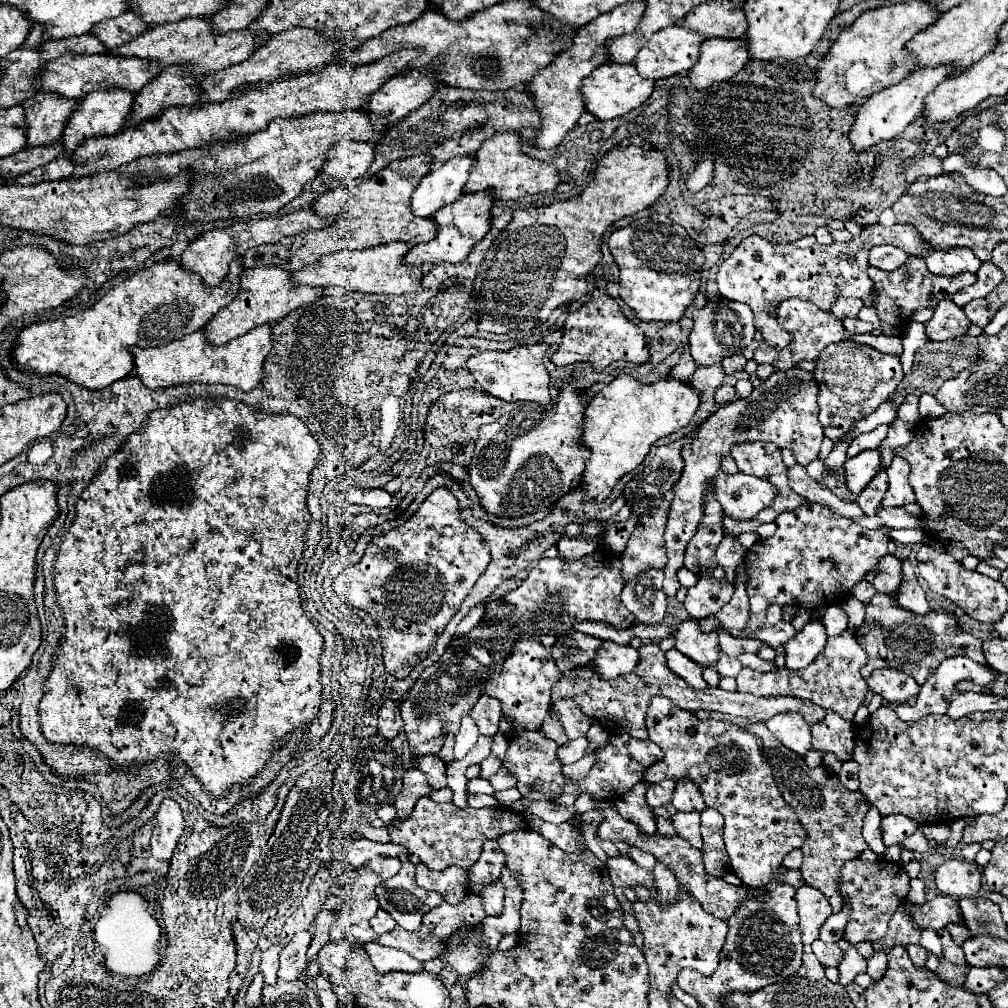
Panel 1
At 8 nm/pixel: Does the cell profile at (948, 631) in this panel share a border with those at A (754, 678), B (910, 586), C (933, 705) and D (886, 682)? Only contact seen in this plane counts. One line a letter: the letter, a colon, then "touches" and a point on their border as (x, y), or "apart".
A: touches (864, 652)
B: touches (911, 612)
C: touches (948, 657)
D: touches (897, 669)

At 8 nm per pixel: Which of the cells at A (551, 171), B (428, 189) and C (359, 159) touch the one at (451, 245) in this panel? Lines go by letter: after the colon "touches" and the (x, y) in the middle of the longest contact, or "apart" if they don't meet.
A: touches (485, 190)
B: touches (449, 203)
C: apart

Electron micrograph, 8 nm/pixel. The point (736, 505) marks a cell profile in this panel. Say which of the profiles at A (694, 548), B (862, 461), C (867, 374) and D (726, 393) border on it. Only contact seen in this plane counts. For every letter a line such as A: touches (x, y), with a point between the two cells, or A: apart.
A: touches (701, 519)
B: apart
C: touches (818, 404)
D: touches (729, 402)

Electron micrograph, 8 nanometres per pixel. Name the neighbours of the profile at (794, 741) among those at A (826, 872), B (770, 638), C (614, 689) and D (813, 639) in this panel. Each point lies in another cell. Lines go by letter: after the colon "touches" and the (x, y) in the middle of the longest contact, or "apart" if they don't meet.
A: touches (780, 741)
B: apart
C: touches (791, 711)
D: apart

